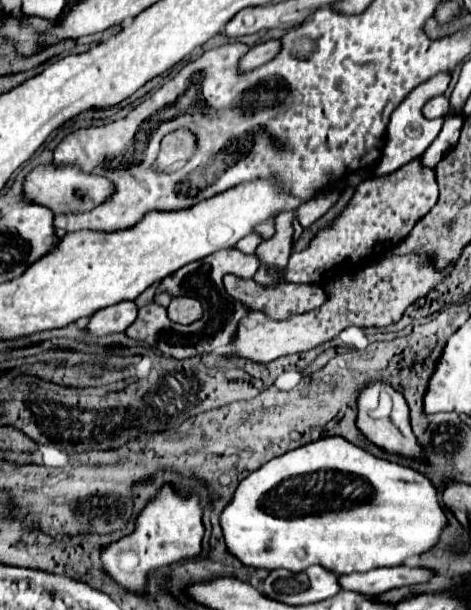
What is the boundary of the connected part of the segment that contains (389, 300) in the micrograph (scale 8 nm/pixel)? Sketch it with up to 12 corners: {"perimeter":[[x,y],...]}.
{"perimeter":[[393,258],[329,282],[289,322],[239,322],[227,358],[269,364],[349,324],[389,326],[447,270]]}

